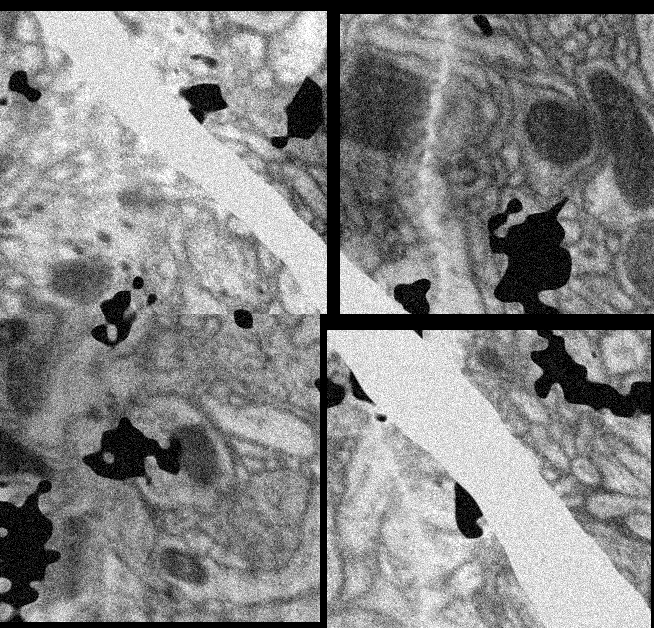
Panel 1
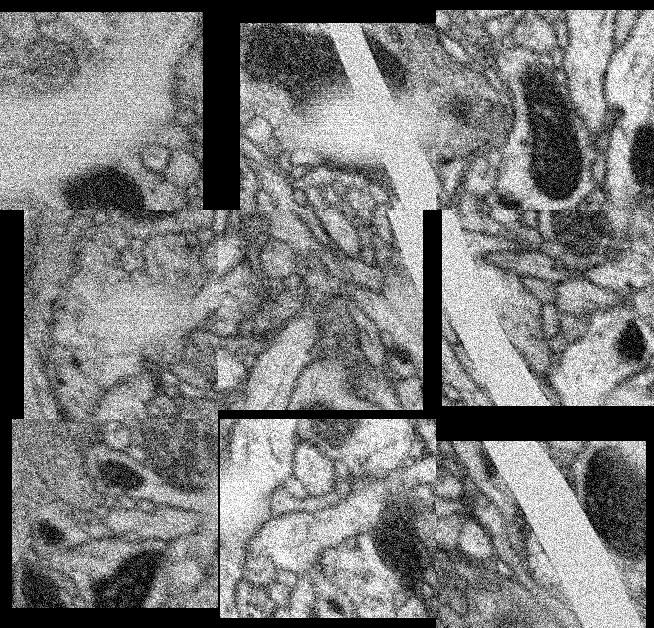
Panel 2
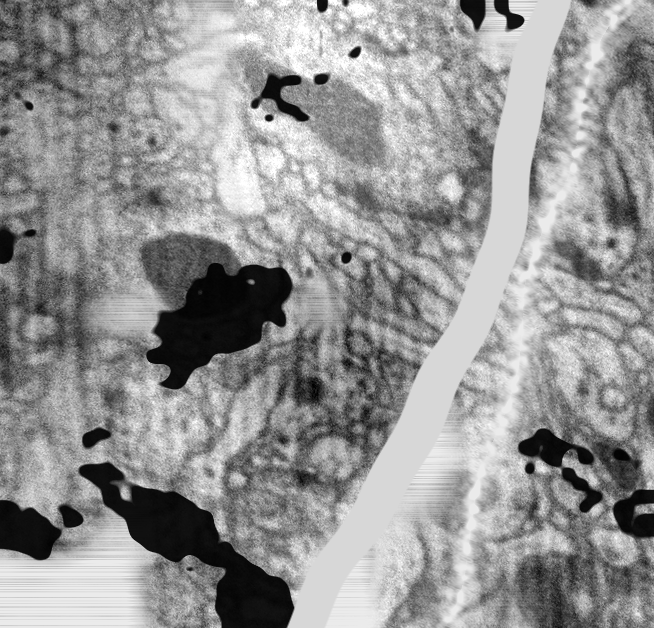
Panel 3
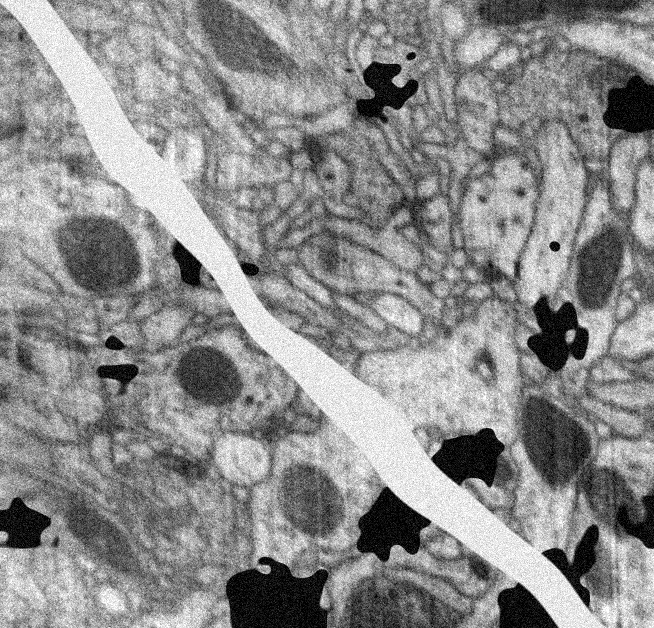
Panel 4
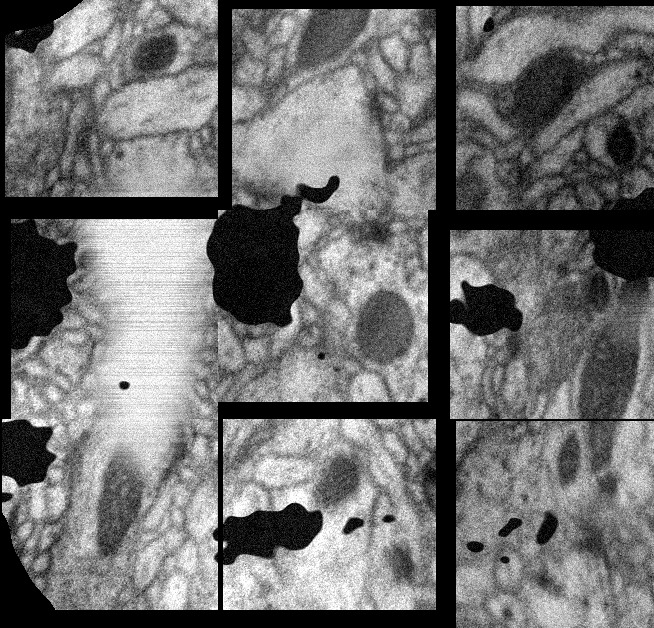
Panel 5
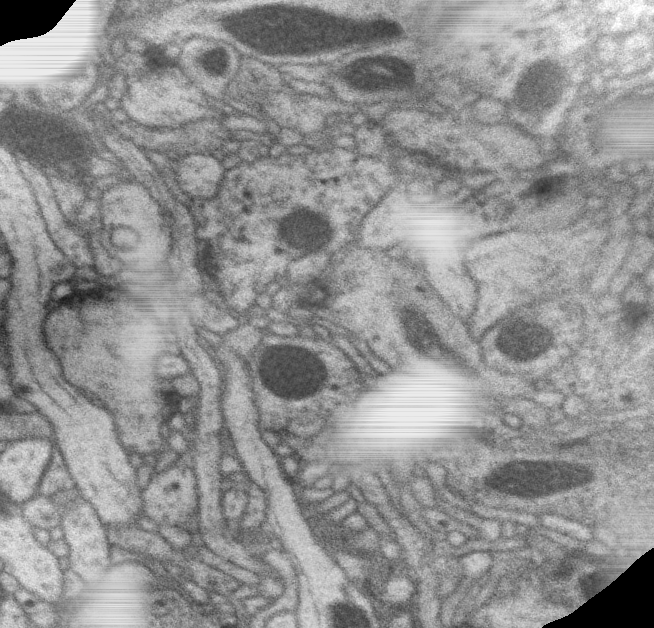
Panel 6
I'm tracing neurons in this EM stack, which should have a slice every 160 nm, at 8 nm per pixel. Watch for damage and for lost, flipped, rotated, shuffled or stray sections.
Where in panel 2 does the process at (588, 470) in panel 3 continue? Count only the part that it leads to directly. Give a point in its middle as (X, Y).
(409, 390)

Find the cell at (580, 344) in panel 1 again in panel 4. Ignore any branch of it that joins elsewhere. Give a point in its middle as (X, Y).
(323, 492)

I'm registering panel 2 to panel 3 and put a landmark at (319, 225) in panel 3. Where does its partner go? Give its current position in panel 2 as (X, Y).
(271, 173)

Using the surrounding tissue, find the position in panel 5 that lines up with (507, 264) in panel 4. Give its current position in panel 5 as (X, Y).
(182, 137)

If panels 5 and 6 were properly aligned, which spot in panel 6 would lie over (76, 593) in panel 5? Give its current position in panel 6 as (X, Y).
(618, 506)

